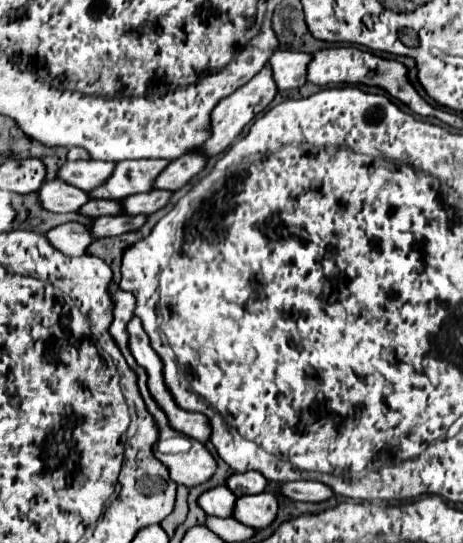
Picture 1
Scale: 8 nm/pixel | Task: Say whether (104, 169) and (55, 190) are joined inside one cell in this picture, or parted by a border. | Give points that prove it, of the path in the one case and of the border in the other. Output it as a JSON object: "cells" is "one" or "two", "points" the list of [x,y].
{"cells":"two","points":[[57,178],[59,180],[62,180],[65,184],[70,184],[71,186],[79,188],[79,190],[83,190],[83,192],[87,193]]}

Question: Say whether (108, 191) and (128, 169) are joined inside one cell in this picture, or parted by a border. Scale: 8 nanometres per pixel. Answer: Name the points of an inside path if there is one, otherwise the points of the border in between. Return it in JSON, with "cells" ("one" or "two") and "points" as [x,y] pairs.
{"cells":"one","points":[[119,177]]}

